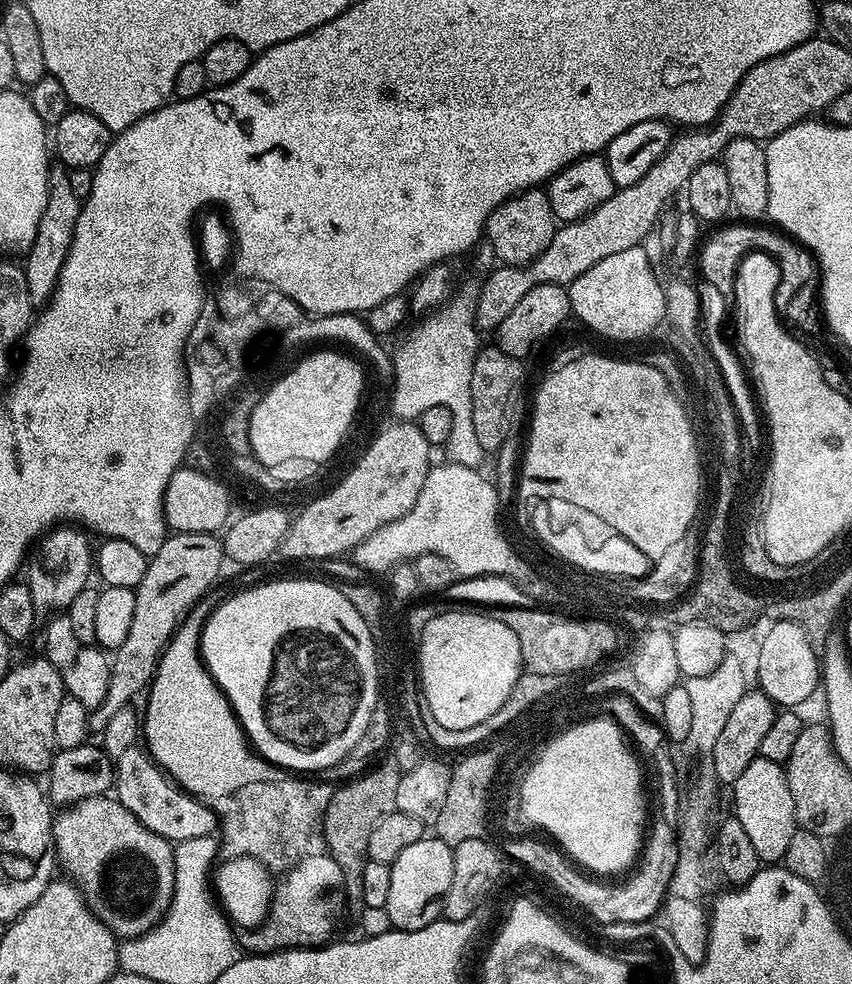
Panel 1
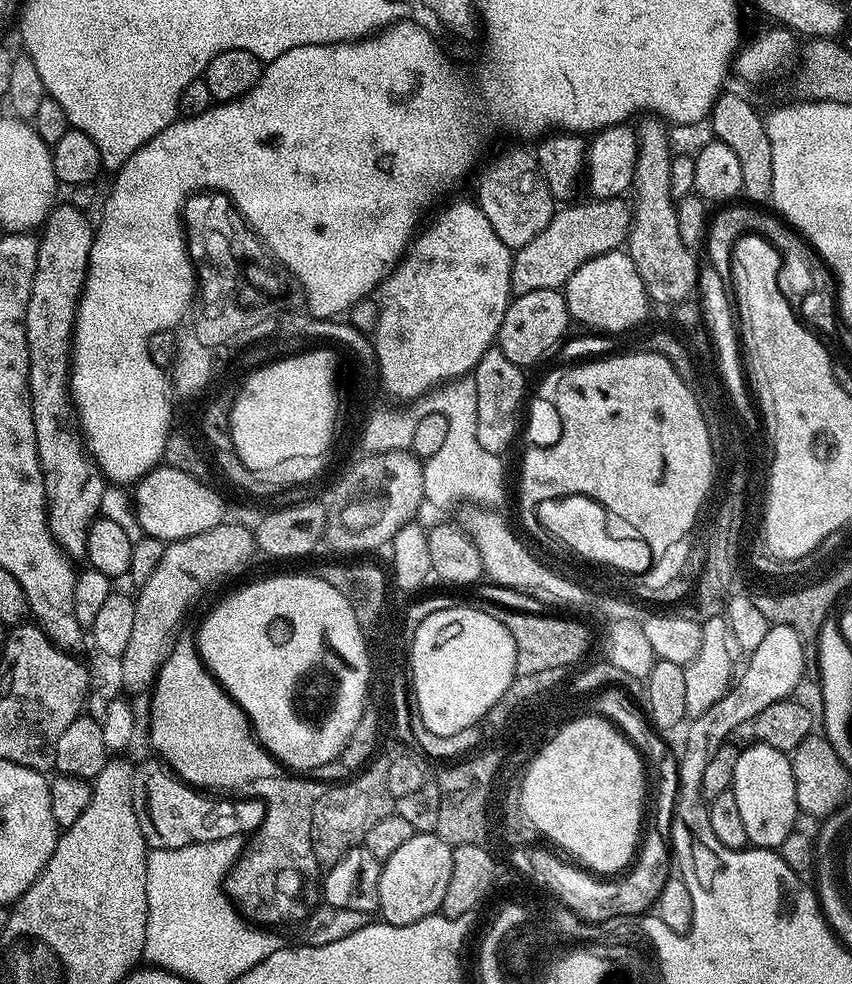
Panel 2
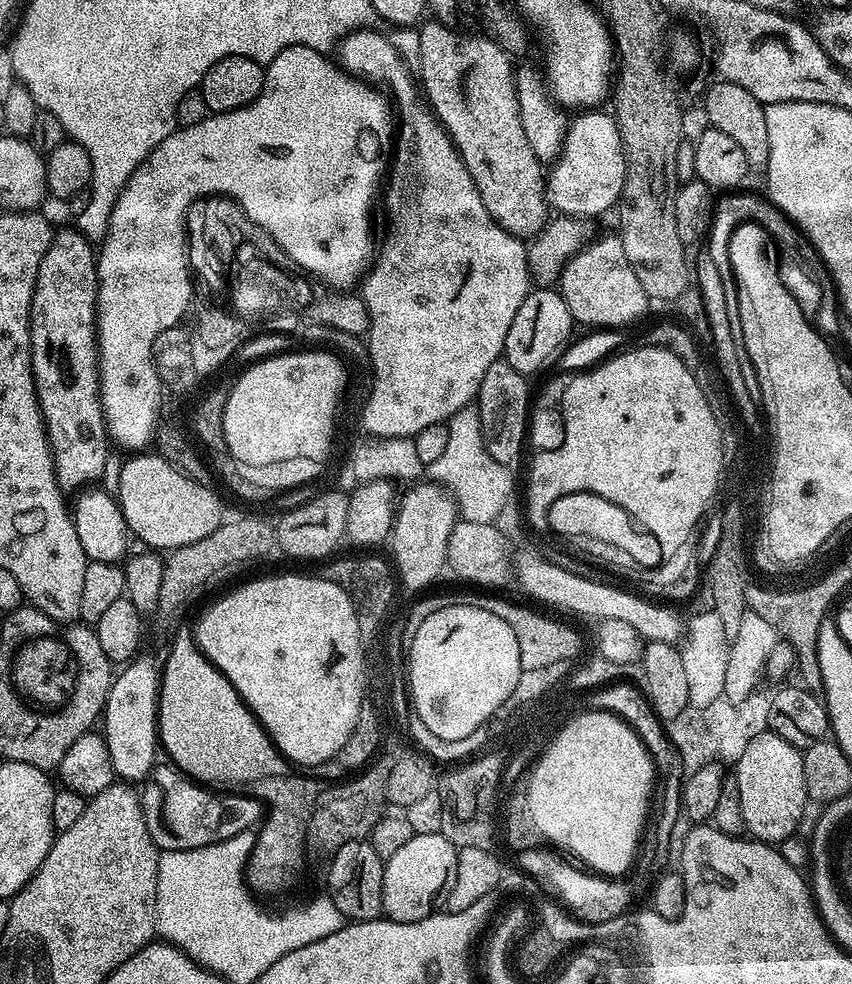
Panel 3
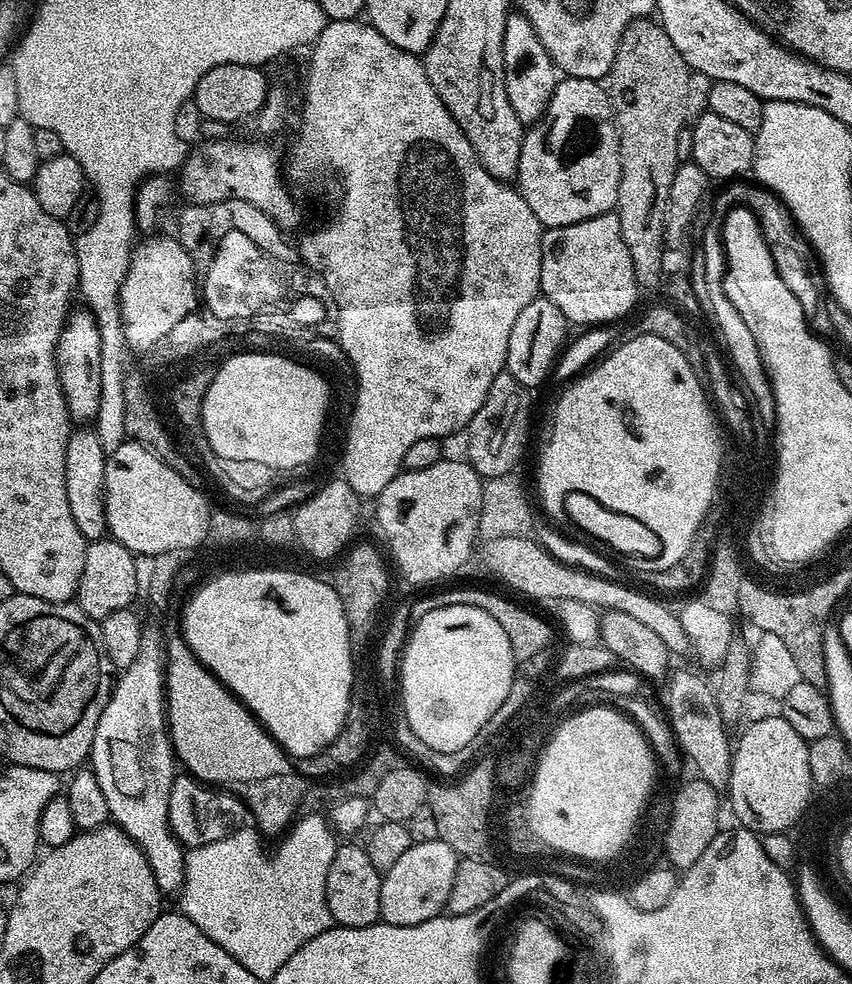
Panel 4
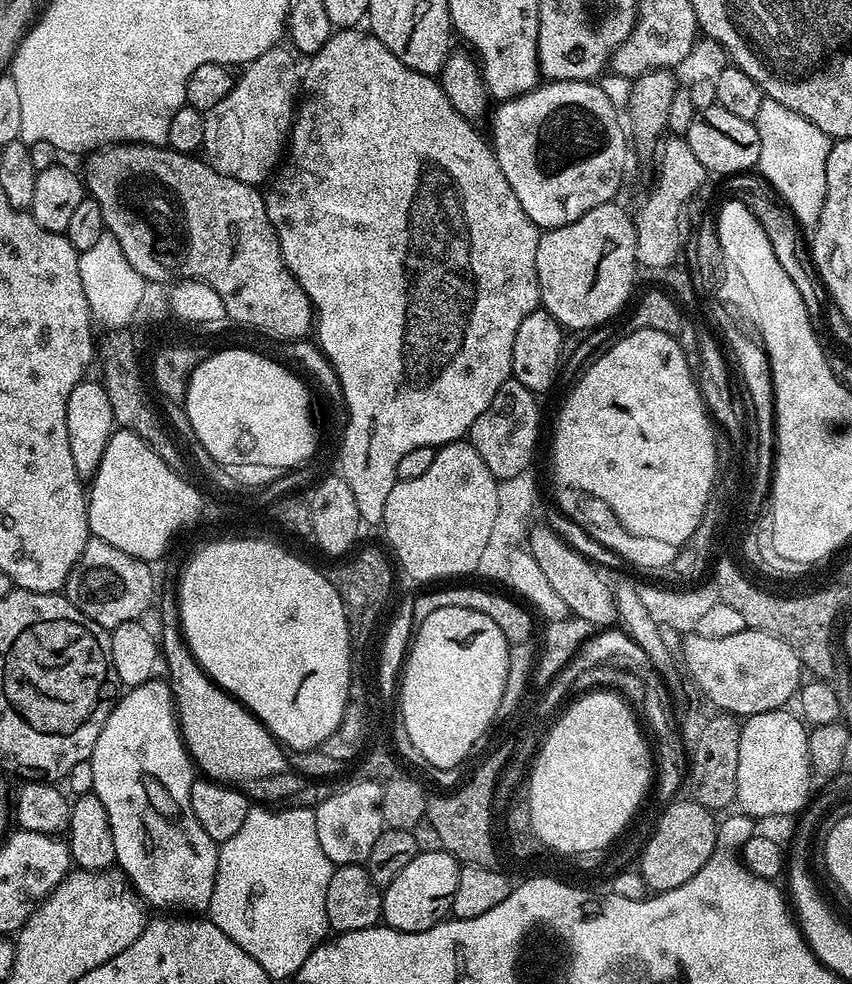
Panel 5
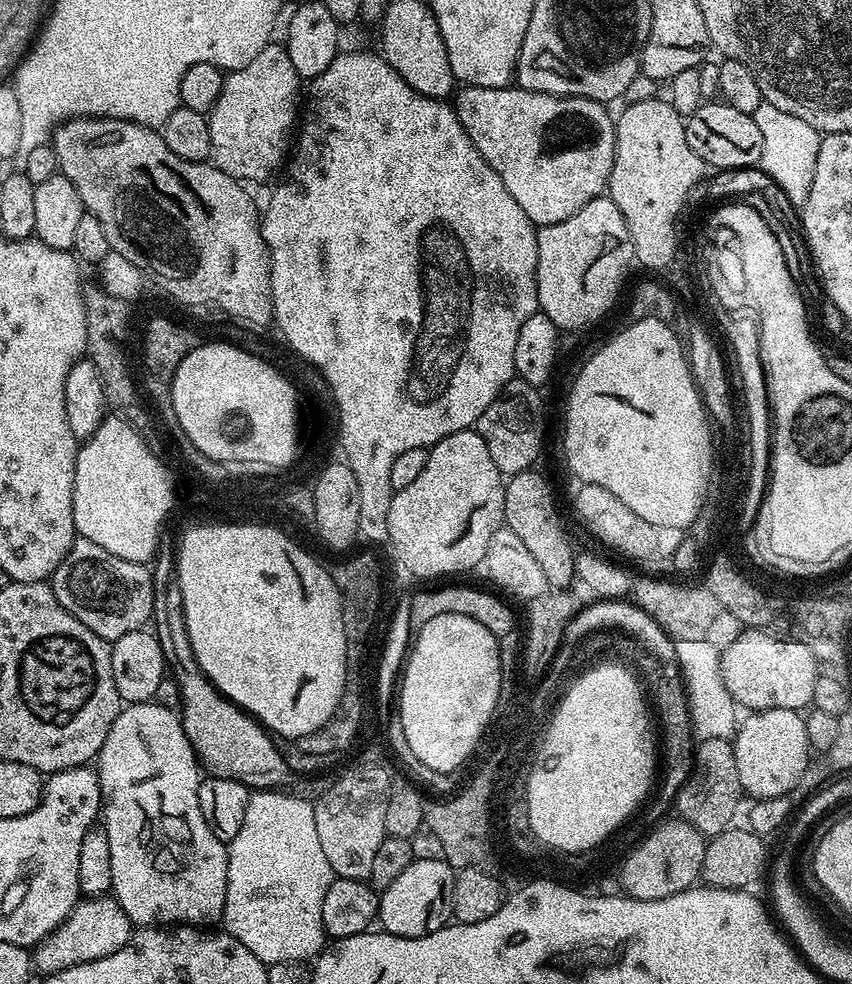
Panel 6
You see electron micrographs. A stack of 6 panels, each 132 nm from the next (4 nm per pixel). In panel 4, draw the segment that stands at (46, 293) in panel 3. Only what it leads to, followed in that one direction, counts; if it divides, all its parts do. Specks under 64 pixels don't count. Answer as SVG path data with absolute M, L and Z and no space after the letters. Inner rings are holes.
M69 311L68 321L56 343L56 369L69 416L76 422L92 422L98 414L98 397L102 395L100 335L91 312L76 311Z

